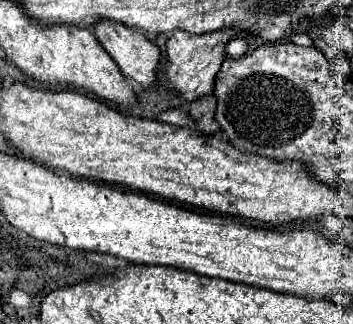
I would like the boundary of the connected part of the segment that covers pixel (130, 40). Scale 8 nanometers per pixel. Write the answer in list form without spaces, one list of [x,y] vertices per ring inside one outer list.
[[[110,20],[98,22],[94,34],[104,50],[114,58],[124,76],[136,80],[144,88],[156,86],[156,68],[162,58],[156,44],[152,44],[138,30]]]

